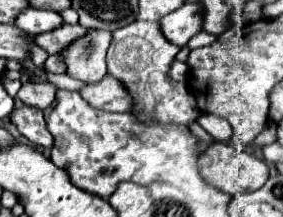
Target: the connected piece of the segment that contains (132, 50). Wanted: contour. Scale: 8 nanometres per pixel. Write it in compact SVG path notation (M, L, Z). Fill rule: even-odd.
M135 21L113 31L113 39L107 51L107 71L131 91L135 99L133 111L139 113L141 119L191 125L201 115L191 87L169 77L169 67L179 49L181 47L169 43L165 35L161 35L159 21Z

